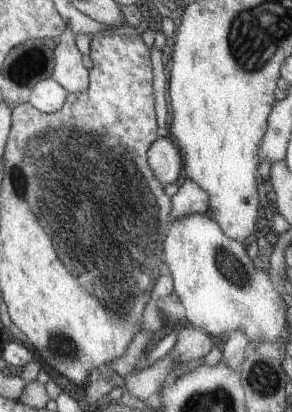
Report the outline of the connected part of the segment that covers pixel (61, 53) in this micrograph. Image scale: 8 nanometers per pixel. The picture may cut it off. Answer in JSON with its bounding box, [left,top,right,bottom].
[51,21,88,93]

